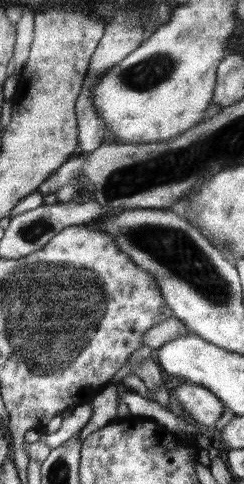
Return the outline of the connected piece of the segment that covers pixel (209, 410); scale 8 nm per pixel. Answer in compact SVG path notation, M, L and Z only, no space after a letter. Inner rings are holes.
M183 383L173 388L171 394L195 424L214 426L226 408L213 392L193 383Z

